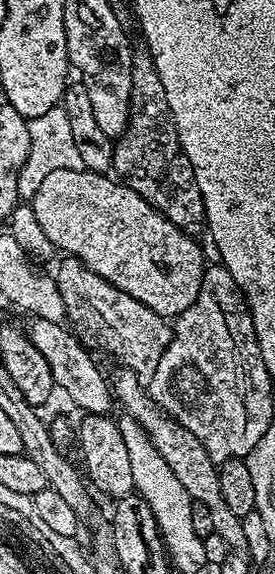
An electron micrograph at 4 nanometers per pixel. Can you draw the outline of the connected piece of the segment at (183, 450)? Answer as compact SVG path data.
M121 369L118 372L117 376L112 376L111 383L120 406L121 403L125 406L124 414L134 419L149 434L150 441L155 445L155 449L159 449L163 461L167 461L167 465L183 485L189 499L196 504L203 503L199 505L202 505L213 518L215 532L226 537L232 537L233 534L236 536L240 530L241 521L240 518L232 515L223 501L218 466L212 457L191 432L179 426L174 419L161 410L160 405L149 396L142 380L137 379L130 371Z

